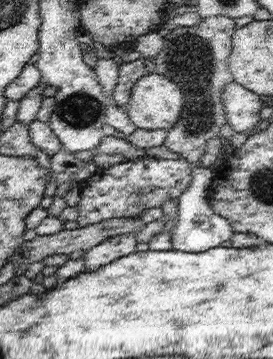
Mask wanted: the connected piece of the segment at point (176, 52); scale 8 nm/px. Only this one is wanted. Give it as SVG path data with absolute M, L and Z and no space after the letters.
M230 16L202 18L194 26L178 27L165 35L163 48L154 57L155 71L178 83L184 96L181 117L175 123L175 126L168 130L164 145L195 167L202 167L201 156L204 154L203 148L205 148L207 140L217 137L221 126L227 123L227 116L223 108L222 92L226 84L234 81L233 75L228 69L228 58L232 49L232 36L235 29L235 21Z

